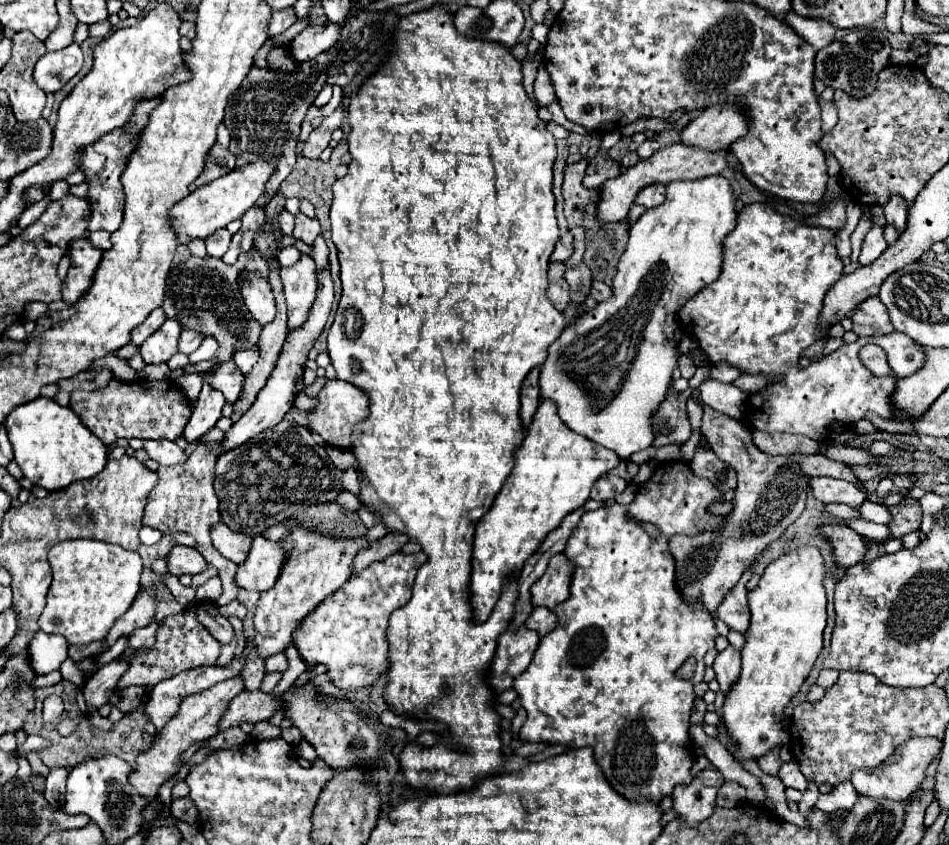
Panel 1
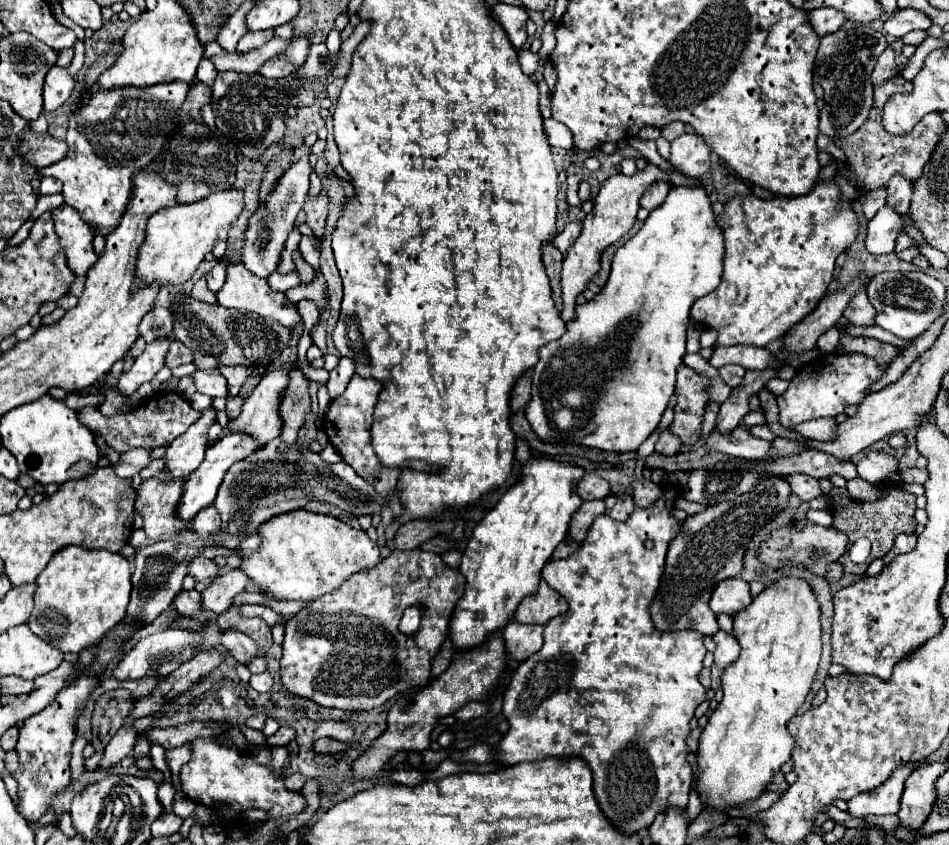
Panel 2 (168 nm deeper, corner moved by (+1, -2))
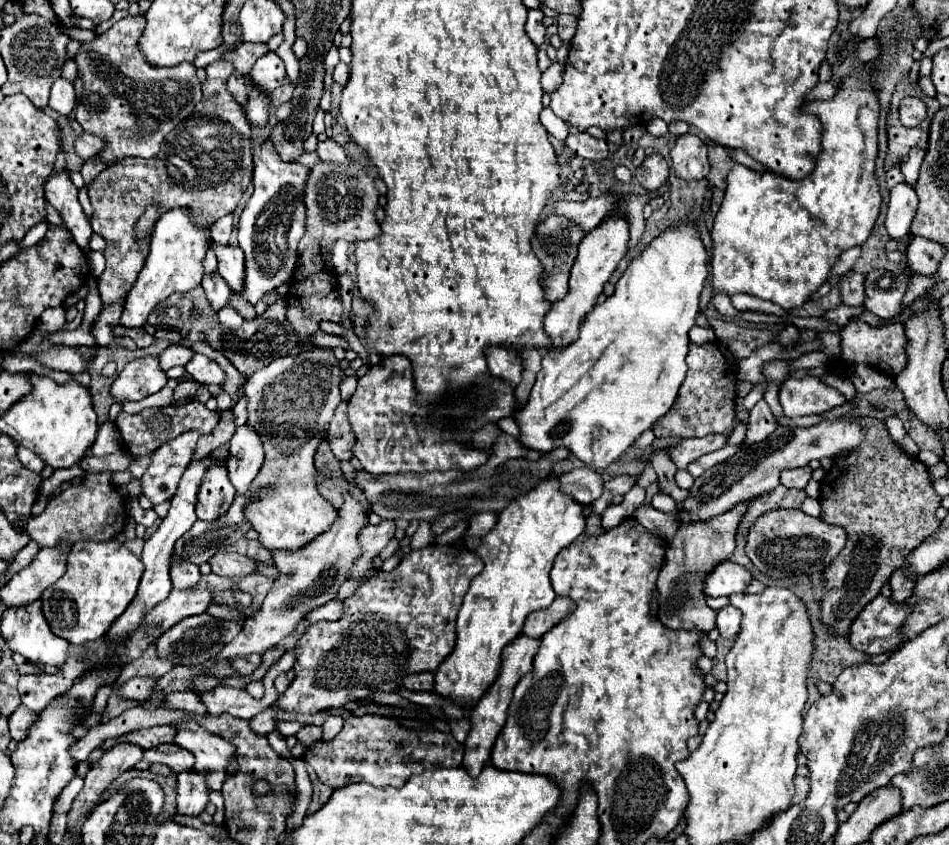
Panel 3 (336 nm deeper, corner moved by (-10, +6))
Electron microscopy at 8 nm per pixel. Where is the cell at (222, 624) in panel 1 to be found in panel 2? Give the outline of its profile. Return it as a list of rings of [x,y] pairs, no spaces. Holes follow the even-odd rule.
[[[181,589],[179,595],[175,595],[175,601],[173,605],[177,607],[177,611],[185,617],[193,617],[193,619],[199,619],[199,621],[215,621],[215,613],[209,613],[209,611],[201,611],[201,595],[199,591],[185,591]]]

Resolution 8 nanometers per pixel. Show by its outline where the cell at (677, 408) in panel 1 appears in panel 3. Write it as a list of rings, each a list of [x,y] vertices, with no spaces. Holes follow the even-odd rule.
[[[662,447],[662,449],[654,449],[652,457],[652,467],[656,469],[658,473],[658,481],[660,481],[660,491],[668,493],[676,503],[682,503],[684,499],[688,499],[688,491],[682,491],[676,481],[674,481],[674,473],[676,473],[676,467],[674,467],[674,461],[670,459],[670,451],[668,447]]]

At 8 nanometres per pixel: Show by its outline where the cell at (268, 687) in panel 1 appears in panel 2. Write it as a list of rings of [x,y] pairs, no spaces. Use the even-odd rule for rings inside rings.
[[[259,673],[259,675],[251,675],[251,681],[249,681],[249,685],[255,689],[255,691],[259,691],[259,693],[265,693],[265,691],[271,691],[271,687],[273,687],[273,677],[271,677],[271,673]]]

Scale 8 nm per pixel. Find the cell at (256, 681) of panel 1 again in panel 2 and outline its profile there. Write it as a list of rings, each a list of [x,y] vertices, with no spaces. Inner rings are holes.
[[[225,629],[223,631],[223,635],[221,635],[221,645],[227,649],[227,651],[231,651],[231,655],[239,661],[239,663],[243,663],[243,665],[247,665],[253,657],[255,657],[255,653],[257,653],[257,645],[253,643],[253,639],[249,639],[247,635],[243,635],[241,631],[237,631],[237,629]]]

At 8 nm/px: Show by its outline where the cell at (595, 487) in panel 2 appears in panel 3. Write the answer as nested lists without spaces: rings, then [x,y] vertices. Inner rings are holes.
[[[590,467],[574,469],[562,475],[562,491],[570,491],[570,495],[574,495],[574,499],[578,499],[582,505],[590,505],[594,499],[598,499],[598,495],[602,495],[602,487],[602,475]]]

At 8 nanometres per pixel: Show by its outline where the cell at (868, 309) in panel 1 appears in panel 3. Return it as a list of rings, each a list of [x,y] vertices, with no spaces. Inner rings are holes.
[[[850,273],[840,281],[840,291],[842,291],[842,303],[846,305],[856,305],[864,307],[864,281],[866,277],[860,273]]]

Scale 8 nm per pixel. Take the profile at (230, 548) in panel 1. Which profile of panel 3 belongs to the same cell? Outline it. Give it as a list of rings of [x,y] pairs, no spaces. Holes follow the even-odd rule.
[[[226,465],[210,467],[198,491],[198,503],[196,503],[198,519],[204,521],[220,519],[234,501],[234,495],[236,491],[228,479]]]

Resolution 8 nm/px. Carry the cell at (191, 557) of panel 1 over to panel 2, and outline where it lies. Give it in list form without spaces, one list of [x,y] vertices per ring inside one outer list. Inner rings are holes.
[[[197,557],[189,565],[189,575],[195,577],[197,581],[213,579],[213,577],[217,577],[217,573],[219,573],[219,567],[211,559],[205,559],[205,557]]]

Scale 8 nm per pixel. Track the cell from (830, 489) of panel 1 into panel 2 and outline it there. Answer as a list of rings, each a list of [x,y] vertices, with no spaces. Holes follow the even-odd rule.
[[[795,473],[795,475],[787,475],[785,477],[789,487],[791,487],[791,493],[795,493],[801,501],[811,501],[813,497],[819,497],[821,491],[819,491],[819,481],[809,477],[809,475],[801,475],[801,473]]]

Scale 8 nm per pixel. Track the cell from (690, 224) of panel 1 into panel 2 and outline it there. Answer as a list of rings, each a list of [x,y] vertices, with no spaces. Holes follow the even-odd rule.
[[[671,187],[667,199],[657,209],[653,209],[649,213],[649,217],[643,223],[643,227],[639,229],[639,233],[635,237],[631,237],[623,247],[617,249],[613,263],[611,263],[611,275],[609,275],[607,285],[595,295],[595,299],[591,299],[583,305],[577,305],[575,321],[567,323],[567,333],[561,339],[551,341],[549,345],[545,345],[541,349],[539,363],[533,369],[531,403],[527,403],[527,407],[525,407],[527,421],[529,421],[531,429],[537,433],[537,437],[541,441],[547,441],[547,443],[561,443],[561,433],[563,433],[565,441],[579,445],[579,447],[589,447],[589,449],[599,449],[599,451],[615,451],[615,453],[635,451],[655,431],[655,427],[659,425],[661,415],[667,407],[667,401],[673,395],[675,371],[683,363],[683,355],[685,355],[685,331],[687,331],[687,323],[689,323],[689,309],[697,297],[703,297],[703,295],[711,293],[713,289],[717,289],[717,285],[721,281],[721,271],[723,271],[723,233],[719,231],[719,227],[715,223],[715,213],[711,211],[711,201],[707,197],[707,191],[703,187],[697,187],[697,189]],[[549,407],[569,407],[581,419],[581,427],[571,429],[571,431],[555,429],[549,421],[549,415],[547,415]]]

